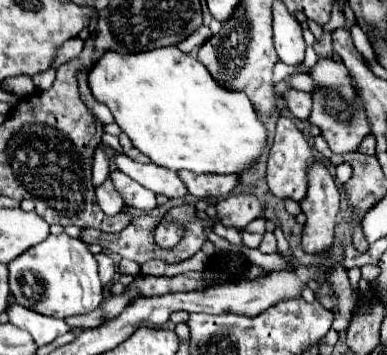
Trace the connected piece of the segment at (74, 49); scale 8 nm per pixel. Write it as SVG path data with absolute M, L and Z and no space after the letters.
M76 36L76 38L72 38L72 40L64 42L64 44L62 44L62 48L60 48L60 50L58 50L58 54L56 54L56 60L54 60L52 68L58 68L60 64L64 64L64 62L68 62L68 60L76 58L76 56L82 52L82 46L84 46L84 40L82 40L80 36Z

